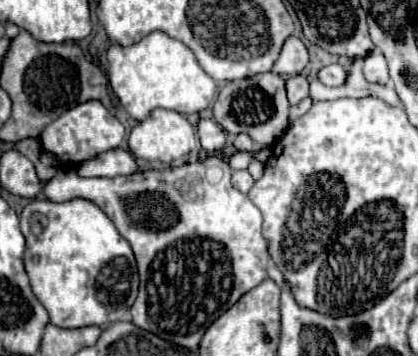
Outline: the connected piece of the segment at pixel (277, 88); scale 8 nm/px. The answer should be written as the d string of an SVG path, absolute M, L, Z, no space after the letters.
M259 73L241 81L225 83L213 105L213 119L229 133L247 133L257 147L267 147L279 141L287 129L289 101L285 95L285 79L277 73Z

